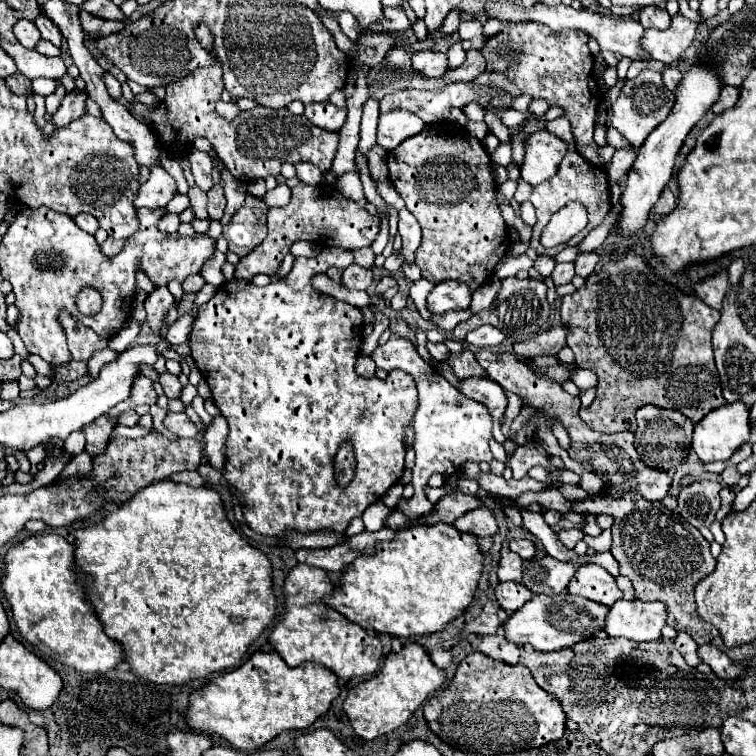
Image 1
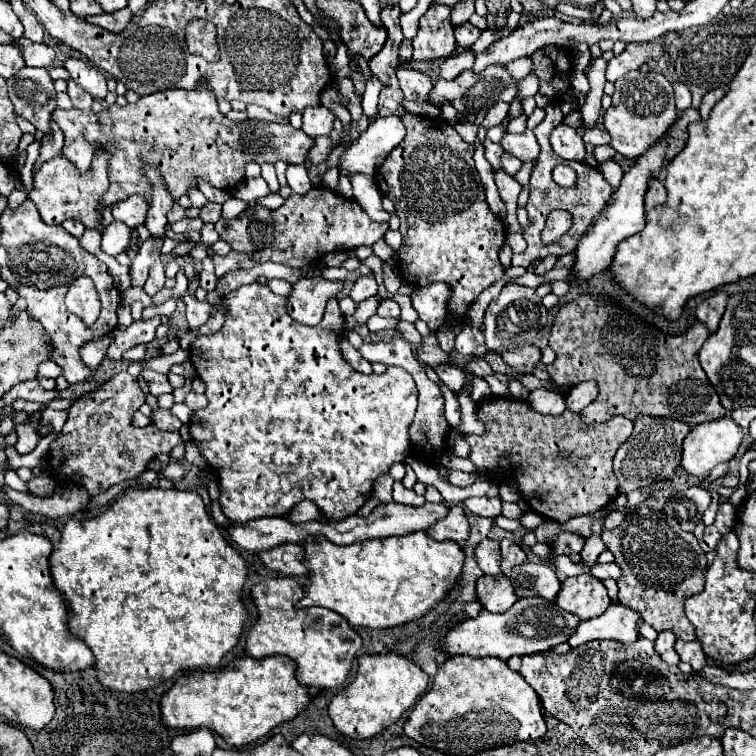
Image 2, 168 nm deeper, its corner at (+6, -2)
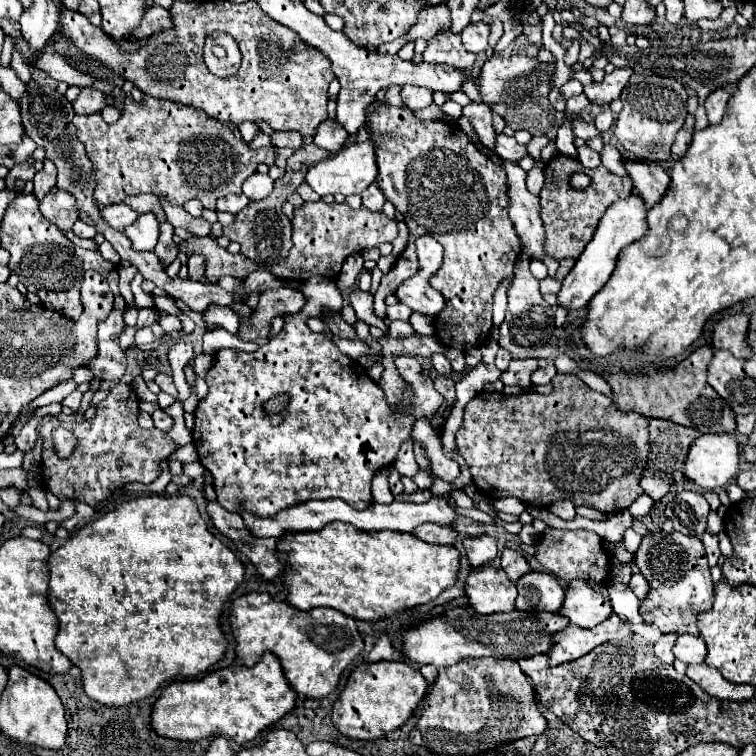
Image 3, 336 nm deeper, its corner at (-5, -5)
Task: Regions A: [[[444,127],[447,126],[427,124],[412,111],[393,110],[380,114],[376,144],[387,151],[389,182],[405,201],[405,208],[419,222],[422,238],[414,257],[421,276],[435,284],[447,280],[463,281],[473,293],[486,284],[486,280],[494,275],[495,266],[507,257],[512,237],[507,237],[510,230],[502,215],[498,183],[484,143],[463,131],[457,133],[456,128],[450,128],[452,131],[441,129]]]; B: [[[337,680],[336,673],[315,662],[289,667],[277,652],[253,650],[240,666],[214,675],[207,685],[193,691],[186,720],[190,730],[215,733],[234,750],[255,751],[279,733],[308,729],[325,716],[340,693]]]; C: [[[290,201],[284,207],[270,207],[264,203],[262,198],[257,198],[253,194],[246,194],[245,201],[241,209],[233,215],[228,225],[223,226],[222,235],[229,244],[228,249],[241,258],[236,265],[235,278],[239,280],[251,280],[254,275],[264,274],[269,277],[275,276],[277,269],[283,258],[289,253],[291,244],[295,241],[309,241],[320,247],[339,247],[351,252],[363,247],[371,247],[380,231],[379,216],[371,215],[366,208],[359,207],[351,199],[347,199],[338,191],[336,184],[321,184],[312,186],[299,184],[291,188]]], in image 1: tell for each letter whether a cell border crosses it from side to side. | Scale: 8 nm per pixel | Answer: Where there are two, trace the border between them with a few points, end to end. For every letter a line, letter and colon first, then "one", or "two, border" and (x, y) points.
A: two, border (428, 125), (407, 138), (387, 152)
B: one
C: two, border (269, 208), (266, 216), (266, 235), (260, 244), (241, 258)

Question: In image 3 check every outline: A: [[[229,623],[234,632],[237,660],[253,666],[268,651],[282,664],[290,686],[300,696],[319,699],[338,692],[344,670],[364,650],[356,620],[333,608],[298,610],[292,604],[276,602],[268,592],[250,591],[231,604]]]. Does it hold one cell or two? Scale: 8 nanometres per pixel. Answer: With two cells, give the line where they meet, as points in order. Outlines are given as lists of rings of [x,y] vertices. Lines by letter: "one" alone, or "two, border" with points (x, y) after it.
A: one

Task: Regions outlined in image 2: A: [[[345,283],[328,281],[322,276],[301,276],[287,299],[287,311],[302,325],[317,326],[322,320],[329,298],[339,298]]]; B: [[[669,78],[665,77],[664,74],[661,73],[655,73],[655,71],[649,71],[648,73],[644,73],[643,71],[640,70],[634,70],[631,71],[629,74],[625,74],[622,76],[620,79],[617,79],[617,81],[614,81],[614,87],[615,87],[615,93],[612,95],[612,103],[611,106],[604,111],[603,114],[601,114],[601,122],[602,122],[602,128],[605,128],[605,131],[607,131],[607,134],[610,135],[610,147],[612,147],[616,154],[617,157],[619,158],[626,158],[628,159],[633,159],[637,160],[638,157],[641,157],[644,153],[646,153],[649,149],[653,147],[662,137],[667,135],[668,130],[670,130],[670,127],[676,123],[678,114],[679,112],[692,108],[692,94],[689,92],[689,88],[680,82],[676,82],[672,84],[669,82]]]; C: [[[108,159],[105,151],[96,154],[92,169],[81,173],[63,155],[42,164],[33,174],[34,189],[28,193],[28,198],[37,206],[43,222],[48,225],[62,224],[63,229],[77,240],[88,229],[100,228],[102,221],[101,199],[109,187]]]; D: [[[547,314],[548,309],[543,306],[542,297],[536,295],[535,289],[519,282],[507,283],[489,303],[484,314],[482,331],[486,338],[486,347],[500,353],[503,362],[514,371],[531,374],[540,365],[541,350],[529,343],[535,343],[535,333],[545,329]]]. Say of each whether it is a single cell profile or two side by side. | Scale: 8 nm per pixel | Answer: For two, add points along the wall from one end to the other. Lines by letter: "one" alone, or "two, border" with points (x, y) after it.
A: one
B: two, border (672, 84), (673, 100), (678, 112)
C: two, border (61, 223), (67, 218), (75, 218), (86, 227)
D: two, border (528, 345), (514, 347), (505, 350), (501, 354)

